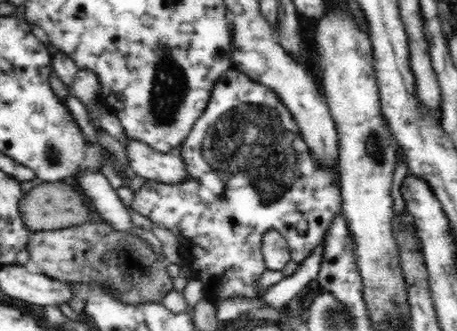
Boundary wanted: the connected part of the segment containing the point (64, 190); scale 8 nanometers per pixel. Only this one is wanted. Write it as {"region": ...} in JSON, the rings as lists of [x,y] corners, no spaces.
{"region":[[[43,181],[22,195],[18,203],[18,213],[24,225],[32,231],[53,230],[54,228],[70,227],[73,224],[95,222],[96,216],[89,210],[84,195],[73,185],[61,181]]]}

